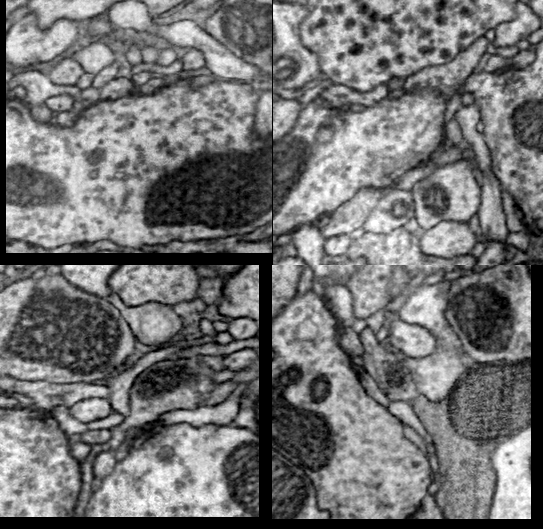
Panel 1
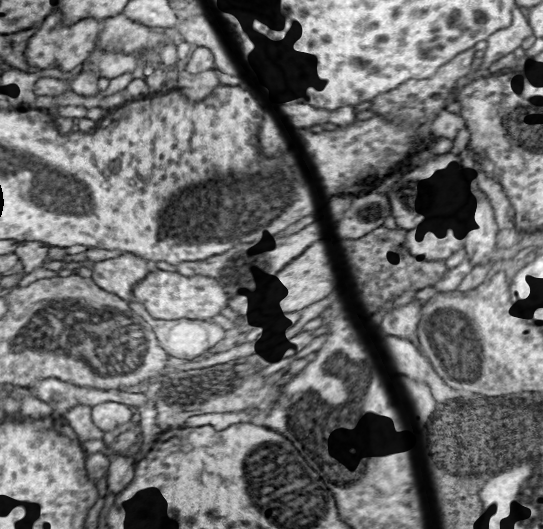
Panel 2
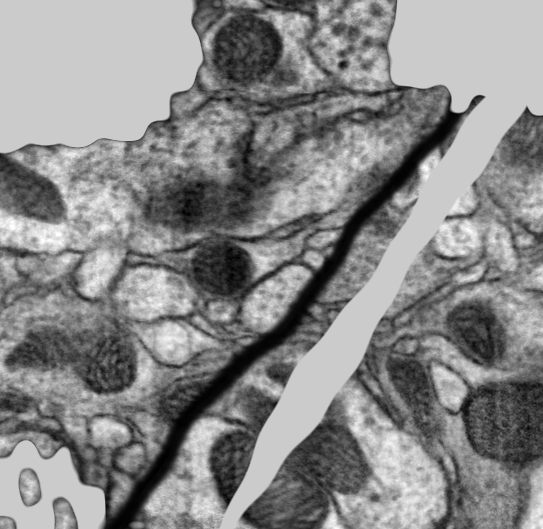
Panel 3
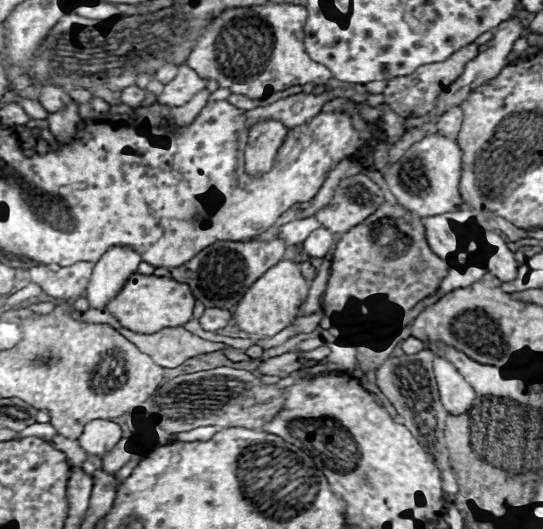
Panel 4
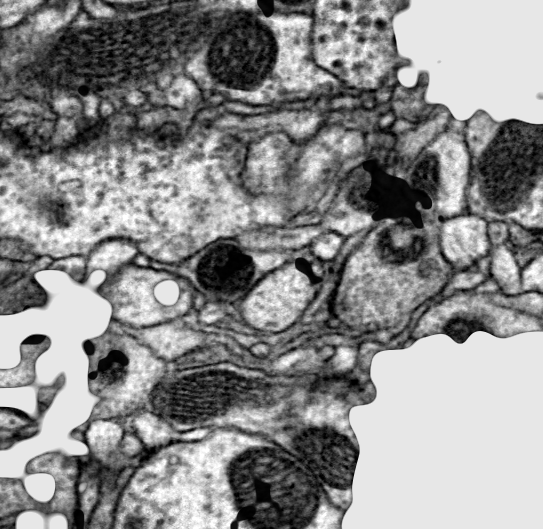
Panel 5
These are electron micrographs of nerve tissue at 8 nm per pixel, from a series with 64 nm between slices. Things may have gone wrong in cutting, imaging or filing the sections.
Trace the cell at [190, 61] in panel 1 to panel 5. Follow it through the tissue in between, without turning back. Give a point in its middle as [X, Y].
[184, 93]

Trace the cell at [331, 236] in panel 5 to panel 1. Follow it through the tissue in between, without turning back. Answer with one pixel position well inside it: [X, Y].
[337, 246]

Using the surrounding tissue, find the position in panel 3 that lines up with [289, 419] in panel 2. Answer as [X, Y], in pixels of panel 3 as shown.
[244, 411]

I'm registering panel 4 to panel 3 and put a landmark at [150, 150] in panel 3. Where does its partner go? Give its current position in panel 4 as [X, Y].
[158, 153]

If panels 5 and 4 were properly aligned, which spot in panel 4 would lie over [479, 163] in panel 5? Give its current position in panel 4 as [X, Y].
[469, 161]

